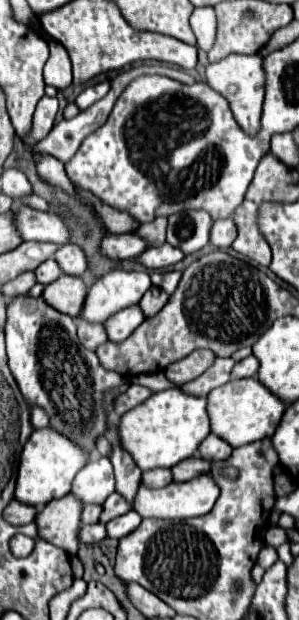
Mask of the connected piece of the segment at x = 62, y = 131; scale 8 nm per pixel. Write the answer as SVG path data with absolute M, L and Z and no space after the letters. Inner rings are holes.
M134 68L128 70L128 72L118 74L112 80L110 92L100 102L96 102L94 106L90 106L90 108L82 111L77 116L74 116L74 118L70 118L70 120L58 122L52 128L52 132L44 140L40 140L40 144L36 148L52 154L62 164L66 164L76 154L80 142L108 120L108 116L110 116L116 100L120 98L120 94L124 92L124 88L132 80L134 80Z

